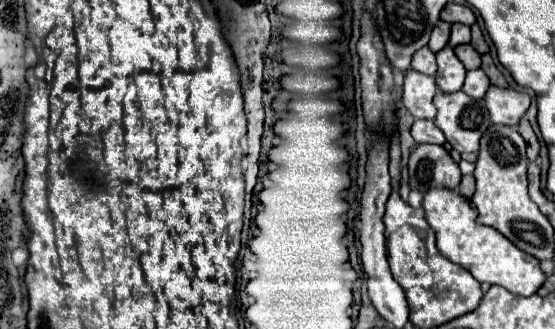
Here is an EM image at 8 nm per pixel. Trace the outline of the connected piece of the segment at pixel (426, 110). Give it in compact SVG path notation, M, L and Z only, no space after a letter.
M408 69L404 73L404 107L412 113L414 119L434 119L436 107L432 103L432 97L436 95L436 83L434 77L428 77L424 73L416 73Z

